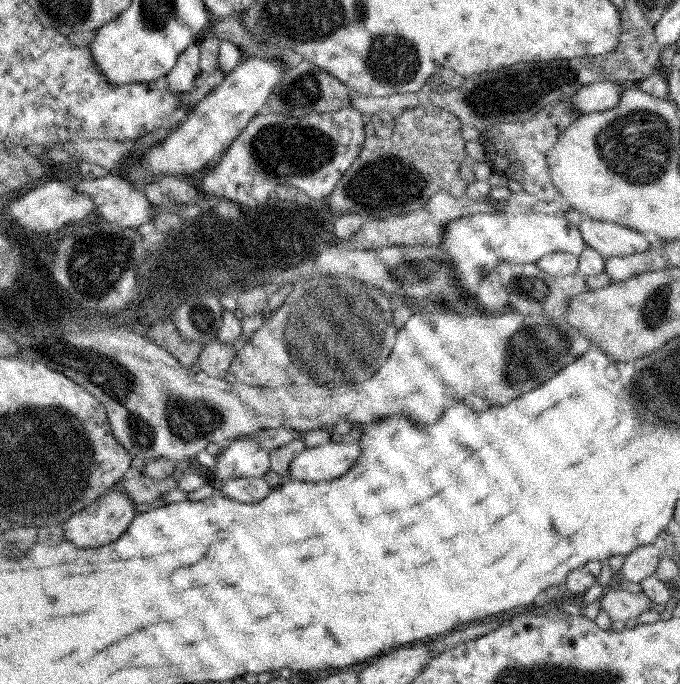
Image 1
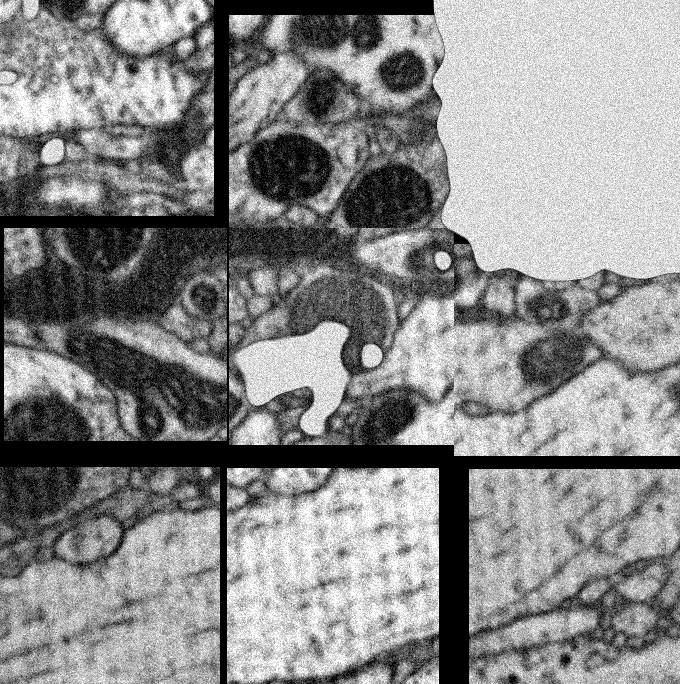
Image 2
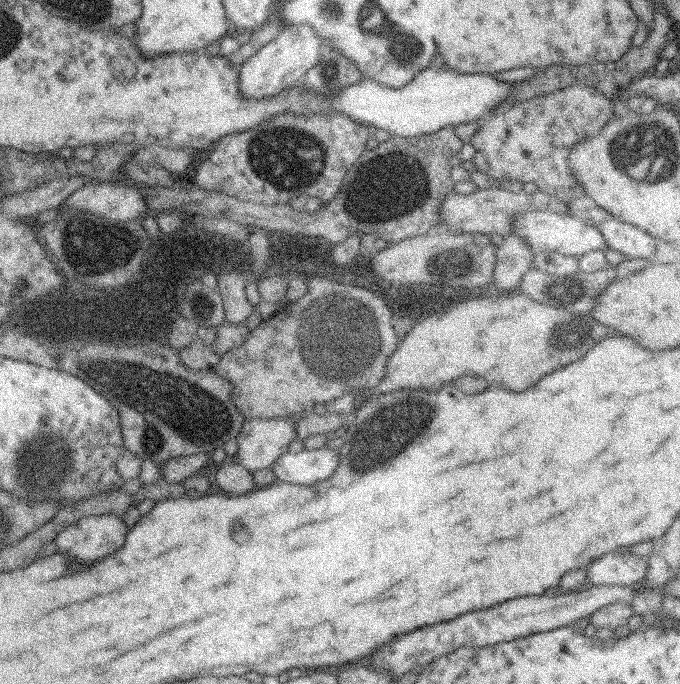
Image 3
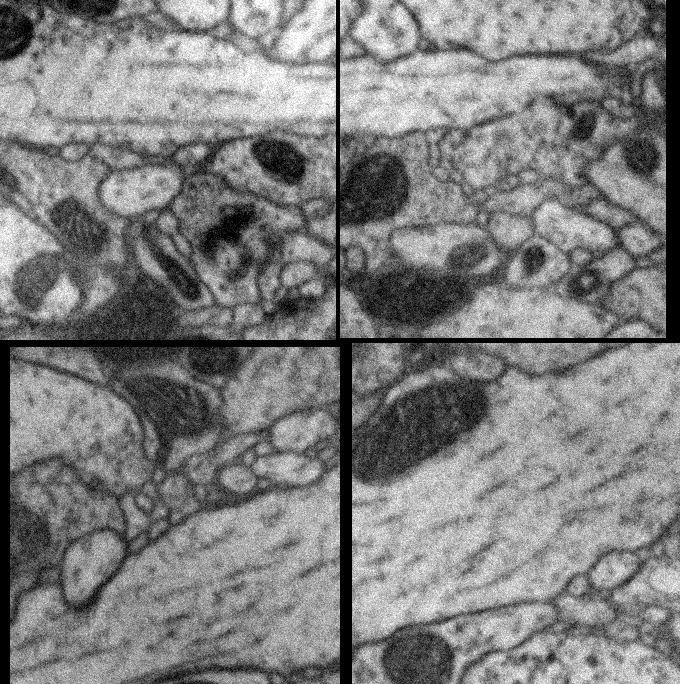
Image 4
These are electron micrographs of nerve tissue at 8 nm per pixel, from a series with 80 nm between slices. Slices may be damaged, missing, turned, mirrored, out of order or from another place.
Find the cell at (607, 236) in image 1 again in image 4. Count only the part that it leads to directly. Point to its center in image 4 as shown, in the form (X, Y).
(638, 240)

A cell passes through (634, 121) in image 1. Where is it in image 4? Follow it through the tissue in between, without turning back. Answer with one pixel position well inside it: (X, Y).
(642, 174)

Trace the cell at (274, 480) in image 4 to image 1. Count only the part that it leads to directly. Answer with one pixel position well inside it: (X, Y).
(326, 462)

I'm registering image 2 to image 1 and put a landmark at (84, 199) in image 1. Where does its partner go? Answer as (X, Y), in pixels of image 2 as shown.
(70, 187)

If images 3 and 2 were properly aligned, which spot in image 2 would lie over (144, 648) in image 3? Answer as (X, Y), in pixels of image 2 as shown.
(137, 659)

